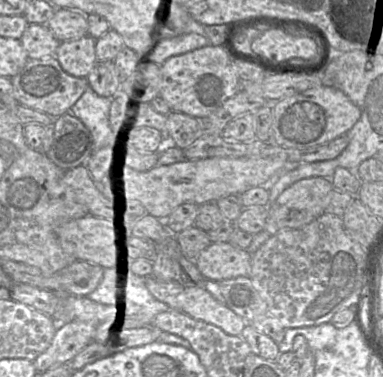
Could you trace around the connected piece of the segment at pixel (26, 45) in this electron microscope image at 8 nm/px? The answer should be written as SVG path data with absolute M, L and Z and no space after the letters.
M28 24L19 40L29 59L55 56L60 44L46 24Z

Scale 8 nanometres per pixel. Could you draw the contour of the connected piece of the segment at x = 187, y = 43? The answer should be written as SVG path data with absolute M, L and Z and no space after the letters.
M197 33L172 35L160 41L148 58L164 62L172 57L208 45L210 45L209 40Z

